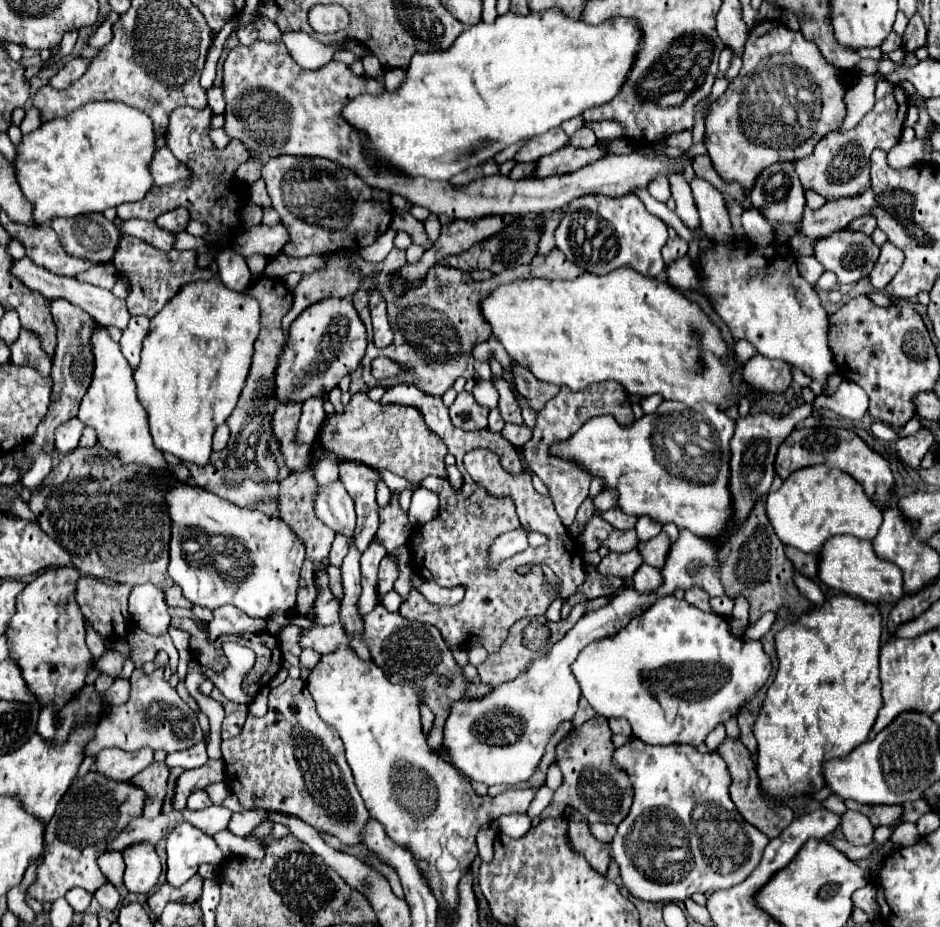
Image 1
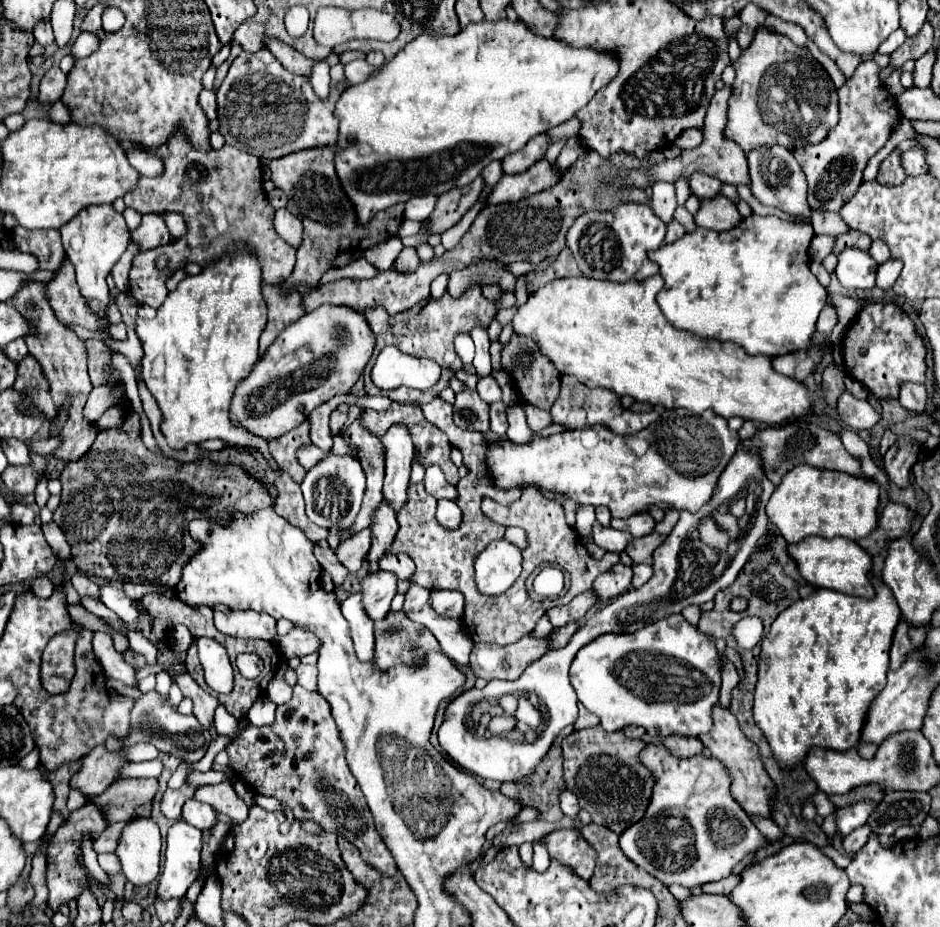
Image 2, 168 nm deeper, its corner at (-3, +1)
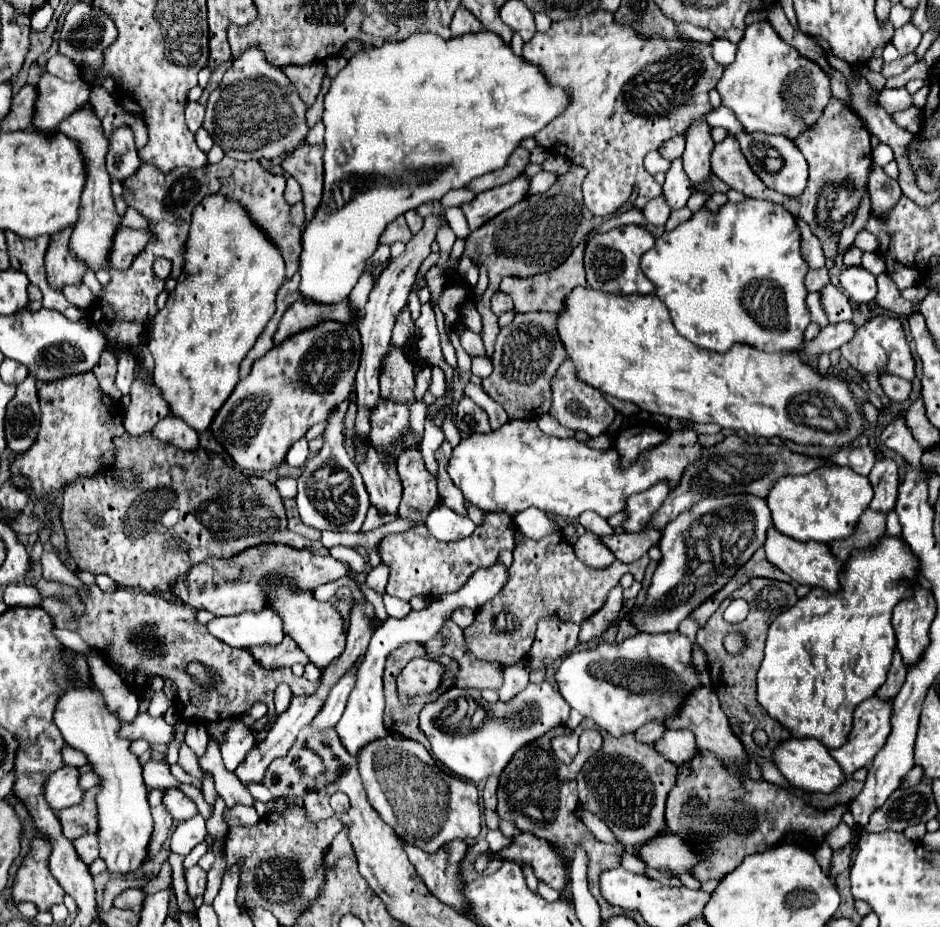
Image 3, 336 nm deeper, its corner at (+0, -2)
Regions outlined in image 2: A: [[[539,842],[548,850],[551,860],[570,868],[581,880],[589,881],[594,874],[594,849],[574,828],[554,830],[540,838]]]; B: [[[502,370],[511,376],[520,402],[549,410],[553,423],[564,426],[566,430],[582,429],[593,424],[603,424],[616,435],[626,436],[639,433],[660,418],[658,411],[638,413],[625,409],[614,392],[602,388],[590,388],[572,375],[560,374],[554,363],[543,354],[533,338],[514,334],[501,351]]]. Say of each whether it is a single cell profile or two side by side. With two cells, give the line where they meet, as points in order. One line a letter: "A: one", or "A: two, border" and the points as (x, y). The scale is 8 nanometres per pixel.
A: one
B: two, border (561, 374), (557, 397), (549, 410)

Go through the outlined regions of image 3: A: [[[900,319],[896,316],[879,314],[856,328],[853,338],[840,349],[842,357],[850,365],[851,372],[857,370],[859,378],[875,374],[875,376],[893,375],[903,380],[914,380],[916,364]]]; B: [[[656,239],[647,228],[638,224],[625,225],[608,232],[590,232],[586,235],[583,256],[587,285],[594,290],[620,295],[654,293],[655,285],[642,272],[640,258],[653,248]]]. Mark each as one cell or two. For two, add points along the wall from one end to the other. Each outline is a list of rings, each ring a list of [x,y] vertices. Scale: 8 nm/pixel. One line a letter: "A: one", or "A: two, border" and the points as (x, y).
A: one
B: one

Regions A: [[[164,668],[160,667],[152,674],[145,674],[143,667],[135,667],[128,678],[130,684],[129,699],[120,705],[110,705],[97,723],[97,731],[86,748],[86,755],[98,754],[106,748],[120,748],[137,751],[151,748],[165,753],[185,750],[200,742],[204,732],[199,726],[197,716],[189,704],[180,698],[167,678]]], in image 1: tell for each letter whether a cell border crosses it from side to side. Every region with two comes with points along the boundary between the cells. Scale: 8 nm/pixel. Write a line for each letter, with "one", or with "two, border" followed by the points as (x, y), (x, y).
A: one

